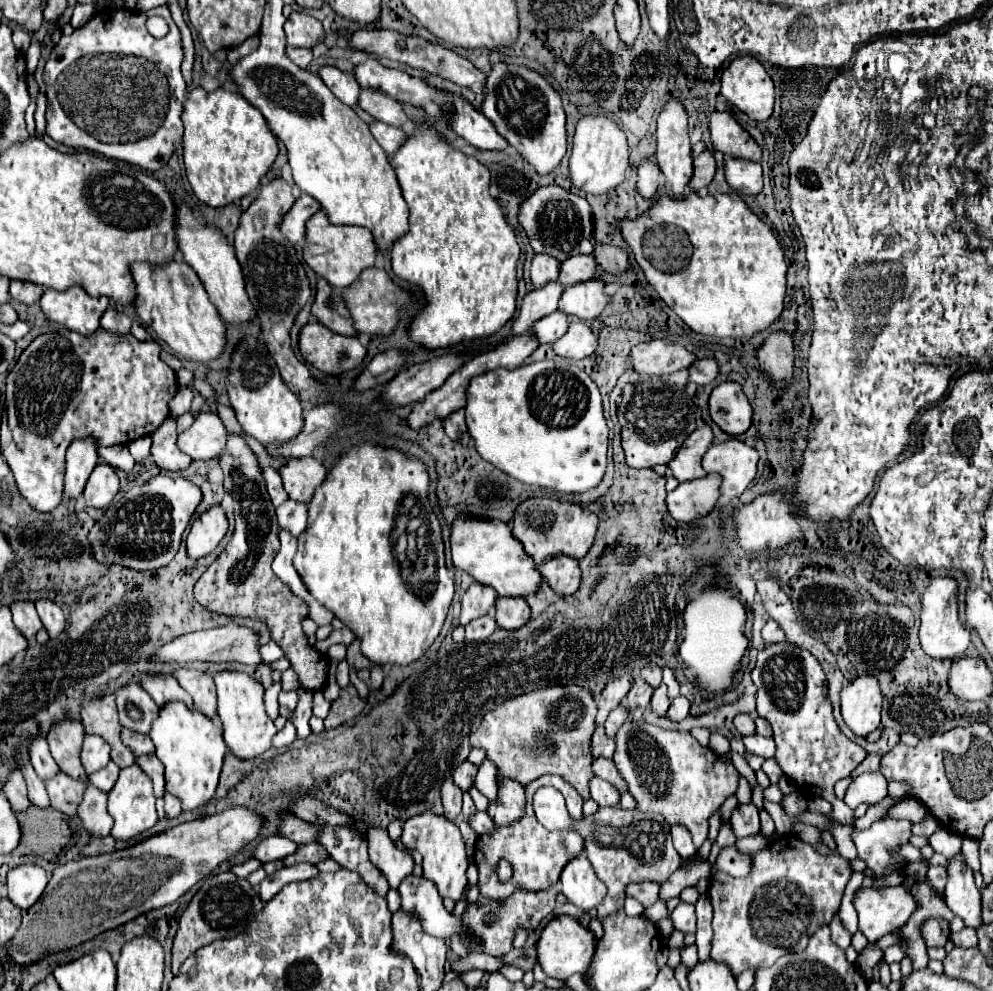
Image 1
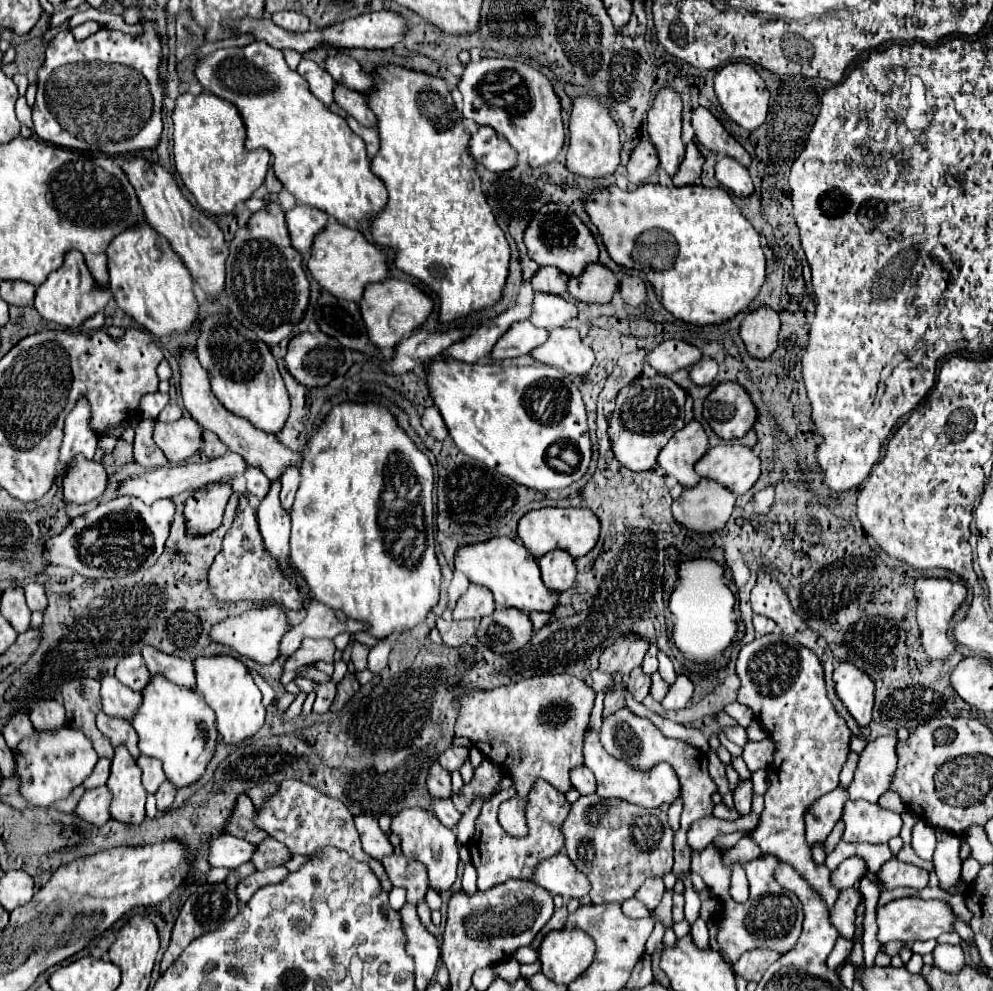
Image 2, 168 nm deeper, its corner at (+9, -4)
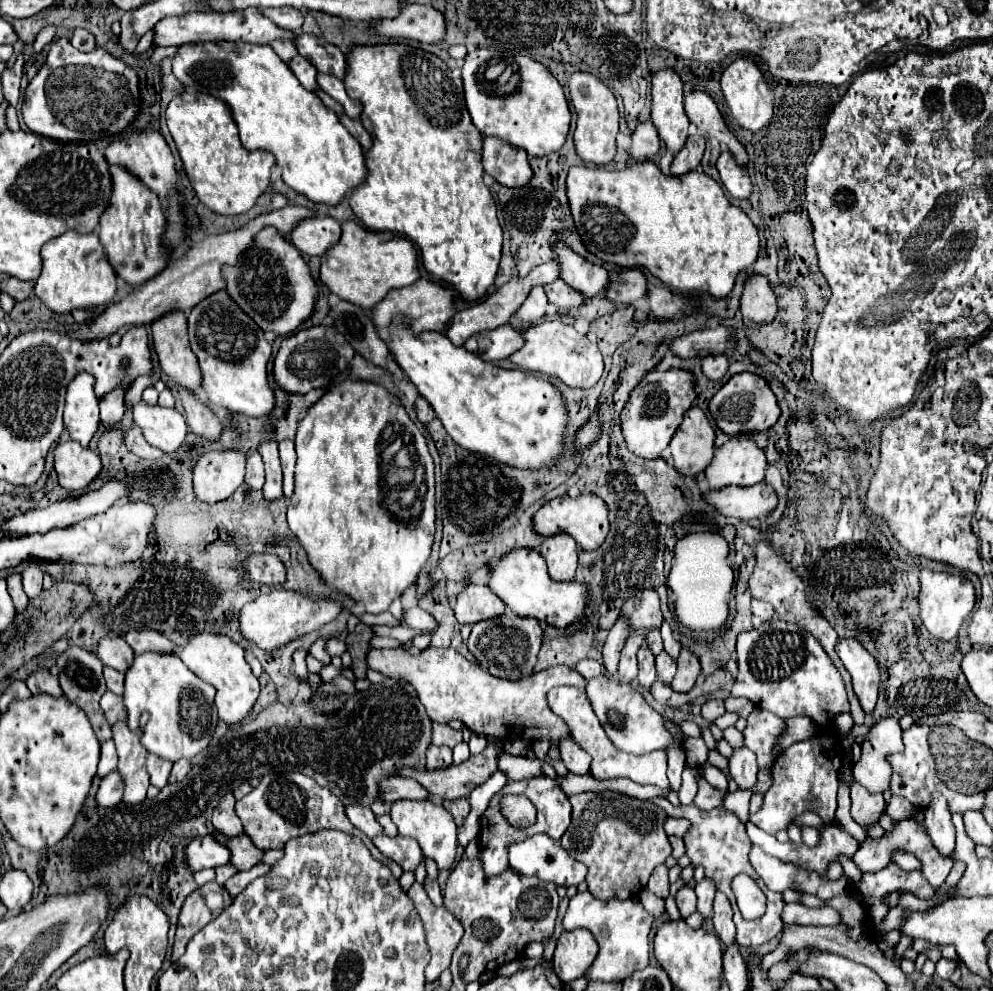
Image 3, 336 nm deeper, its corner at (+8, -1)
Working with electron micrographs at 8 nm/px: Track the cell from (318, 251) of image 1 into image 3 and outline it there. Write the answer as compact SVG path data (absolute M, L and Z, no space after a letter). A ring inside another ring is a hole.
M354 221L342 223L340 239L322 255L320 279L340 299L372 309L390 289L404 287L418 279L416 249L404 237L394 233L372 233Z

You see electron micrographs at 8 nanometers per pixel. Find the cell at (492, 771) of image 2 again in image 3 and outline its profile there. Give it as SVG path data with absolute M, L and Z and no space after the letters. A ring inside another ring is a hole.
M490 743L480 755L472 755L460 765L446 767L446 771L400 771L400 775L414 777L434 797L456 801L468 797L474 787L482 785L498 769L500 753L502 749Z

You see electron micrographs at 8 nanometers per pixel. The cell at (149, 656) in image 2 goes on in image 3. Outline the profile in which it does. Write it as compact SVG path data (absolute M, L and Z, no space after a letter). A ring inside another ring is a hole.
M130 631L126 637L128 645L134 649L136 655L146 651L160 651L160 653L176 653L176 645L160 635L158 631Z

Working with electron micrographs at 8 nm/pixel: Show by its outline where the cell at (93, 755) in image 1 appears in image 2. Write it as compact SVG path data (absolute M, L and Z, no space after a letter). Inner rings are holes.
M61 726L55 732L37 732L29 738L23 738L13 750L15 756L15 778L19 780L19 794L31 808L49 808L57 800L63 800L79 786L95 768L99 756L95 754L91 740L81 732L69 726Z

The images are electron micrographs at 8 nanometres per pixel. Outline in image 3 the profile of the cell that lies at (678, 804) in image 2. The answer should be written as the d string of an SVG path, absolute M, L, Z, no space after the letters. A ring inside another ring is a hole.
M676 739L672 747L668 747L668 779L672 789L680 789L682 783L682 771L684 771L684 751L682 751L682 739Z

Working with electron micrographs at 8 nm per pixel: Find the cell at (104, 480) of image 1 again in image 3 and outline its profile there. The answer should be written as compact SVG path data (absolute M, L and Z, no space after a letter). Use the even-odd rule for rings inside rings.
M72 439L58 443L54 453L58 481L60 487L64 487L66 491L82 491L102 471L100 457Z

